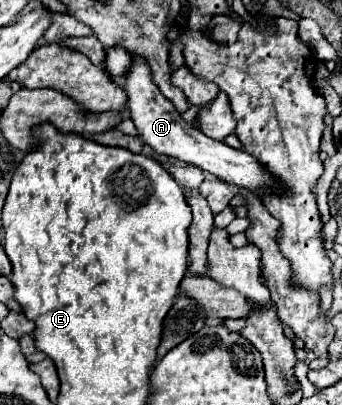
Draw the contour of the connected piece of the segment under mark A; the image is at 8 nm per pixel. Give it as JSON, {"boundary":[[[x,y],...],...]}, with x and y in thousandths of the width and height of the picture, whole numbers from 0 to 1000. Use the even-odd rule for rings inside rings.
{"boundary":[[[386,138],[386,158],[363,188],[363,217],[374,227],[374,267],[380,267],[386,296],[398,306],[398,321],[404,321],[409,341],[450,375],[520,390],[520,395],[550,400],[550,405],[567,405],[567,410],[591,415],[596,425],[614,425],[620,435],[632,435],[667,454],[708,459],[708,464],[725,464],[737,474],[754,474],[754,479],[795,469],[795,464],[813,464],[813,454],[795,444],[795,435],[766,415],[766,405],[743,385],[731,385],[708,370],[684,370],[684,365],[661,360],[655,351],[614,346],[579,316],[556,311],[520,281],[509,257],[474,237],[468,217],[444,198],[439,158],[427,158],[409,138]]]}

